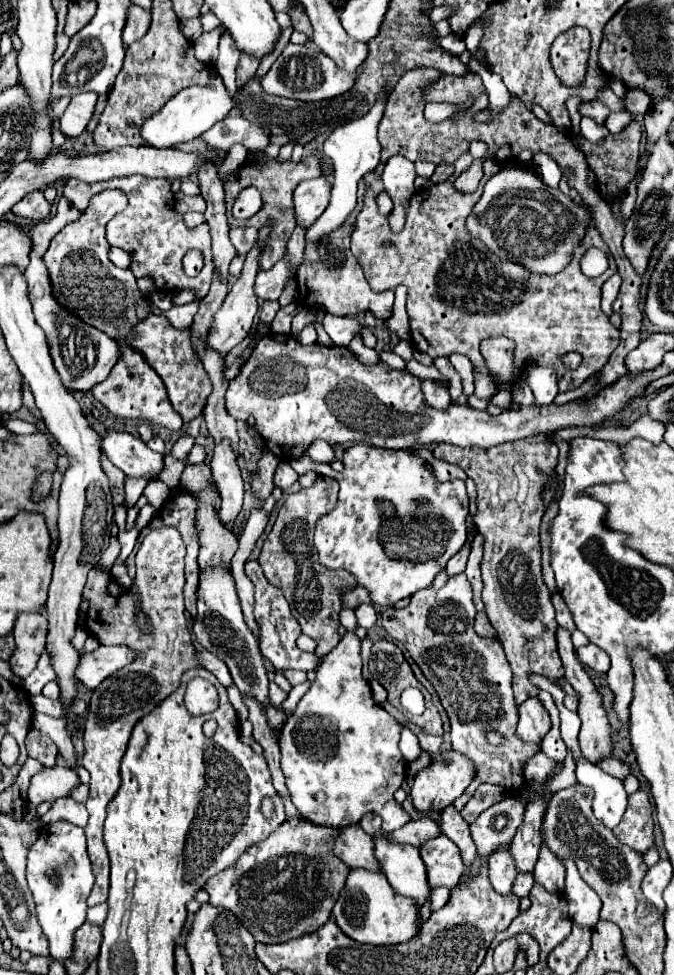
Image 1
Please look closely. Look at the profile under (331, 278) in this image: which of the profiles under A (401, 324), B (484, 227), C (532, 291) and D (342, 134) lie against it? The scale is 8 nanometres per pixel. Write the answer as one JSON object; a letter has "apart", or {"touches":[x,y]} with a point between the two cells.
{"A":{"touches":[392,306]},"B":"apart","C":{"touches":[352,252]},"D":{"touches":[336,228]}}

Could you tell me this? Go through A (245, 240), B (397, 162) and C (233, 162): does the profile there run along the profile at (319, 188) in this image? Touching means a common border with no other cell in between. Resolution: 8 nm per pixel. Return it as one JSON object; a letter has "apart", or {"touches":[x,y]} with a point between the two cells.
{"A":"apart","B":"apart","C":"apart"}

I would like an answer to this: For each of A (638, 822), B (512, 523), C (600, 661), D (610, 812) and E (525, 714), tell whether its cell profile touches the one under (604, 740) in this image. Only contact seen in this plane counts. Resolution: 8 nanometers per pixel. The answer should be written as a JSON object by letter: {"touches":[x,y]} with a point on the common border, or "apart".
{"A":"apart","B":{"touches":[559,654]},"C":{"touches":[580,661]},"D":{"touches":[589,761]},"E":"apart"}

